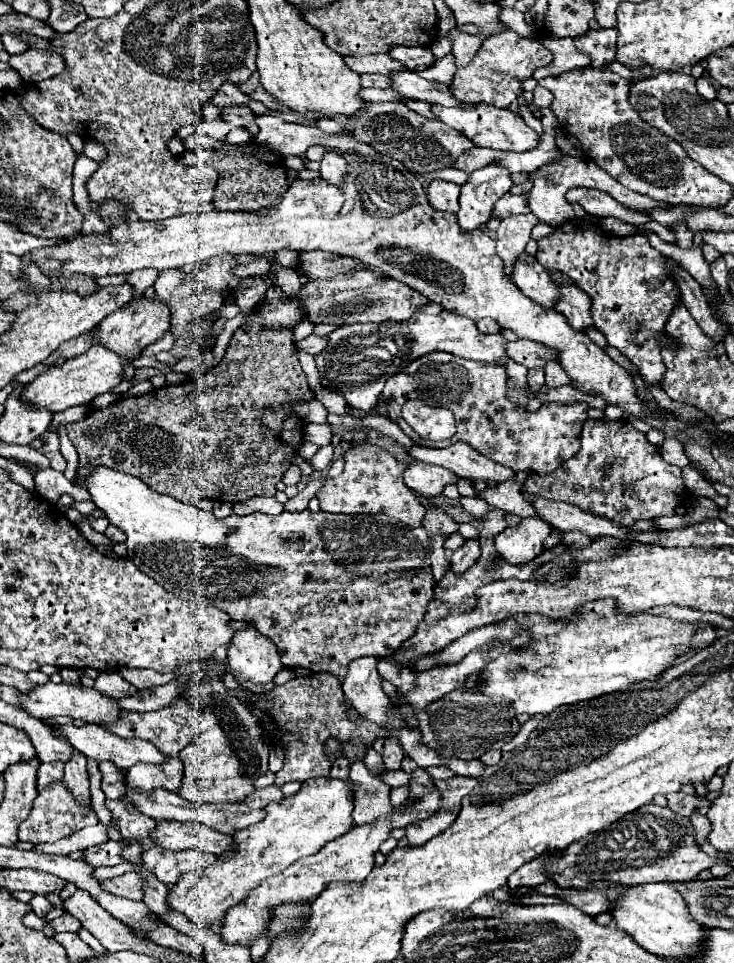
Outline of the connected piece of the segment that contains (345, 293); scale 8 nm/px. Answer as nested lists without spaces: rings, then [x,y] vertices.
[[[359,267],[353,275],[335,275],[333,279],[315,279],[301,287],[303,305],[307,307],[309,319],[313,323],[329,325],[351,325],[351,323],[383,323],[383,321],[407,321],[417,309],[429,301],[405,287],[395,279],[381,279],[373,271]]]

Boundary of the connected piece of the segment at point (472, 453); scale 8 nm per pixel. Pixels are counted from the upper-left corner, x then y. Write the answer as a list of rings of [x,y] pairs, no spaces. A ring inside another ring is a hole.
[[[453,443],[445,449],[427,449],[421,445],[411,445],[407,449],[407,453],[417,461],[445,467],[445,469],[457,473],[459,477],[483,479],[483,481],[493,479],[497,483],[503,483],[515,475],[513,471],[487,459],[485,455],[481,455],[467,443]]]

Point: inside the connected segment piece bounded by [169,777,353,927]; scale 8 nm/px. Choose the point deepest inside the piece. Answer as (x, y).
(298, 826)

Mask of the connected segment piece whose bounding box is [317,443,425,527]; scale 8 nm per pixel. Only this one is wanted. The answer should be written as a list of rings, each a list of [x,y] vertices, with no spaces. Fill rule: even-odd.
[[[363,443],[351,447],[345,453],[343,473],[335,479],[327,479],[323,489],[317,493],[317,499],[321,501],[321,511],[347,513],[347,515],[385,513],[409,527],[419,527],[421,519],[425,517],[425,507],[411,493],[411,489],[405,487],[403,471],[405,471],[405,463],[395,459],[389,451],[381,449],[379,445]]]

